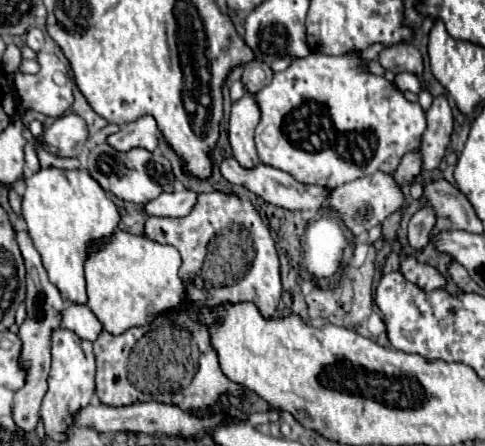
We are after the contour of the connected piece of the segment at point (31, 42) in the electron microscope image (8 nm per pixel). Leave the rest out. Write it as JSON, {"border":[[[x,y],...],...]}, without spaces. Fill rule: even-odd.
{"border":[[[32,28],[32,30],[28,32],[28,36],[26,36],[26,44],[28,44],[32,50],[40,52],[40,50],[44,48],[44,34],[42,34],[38,28]]]}

